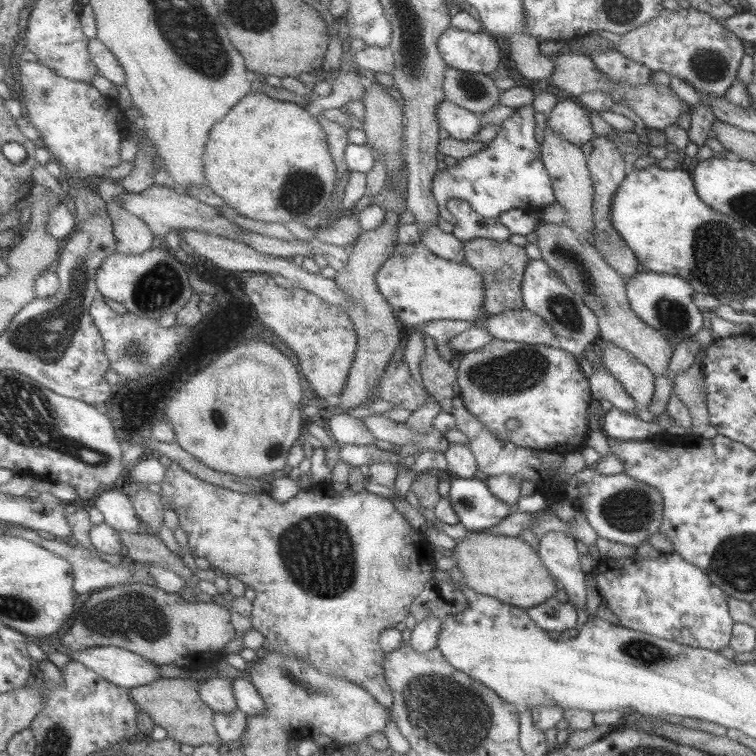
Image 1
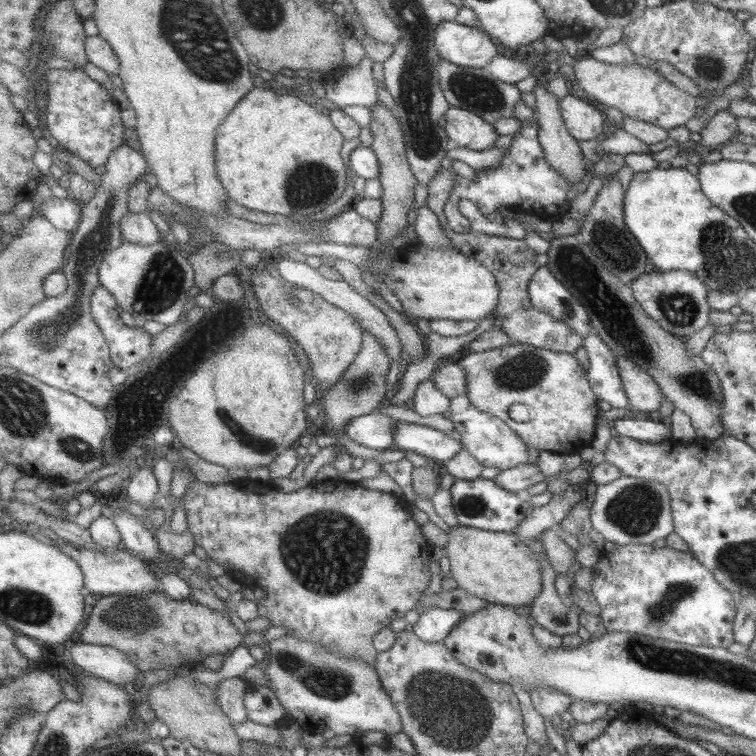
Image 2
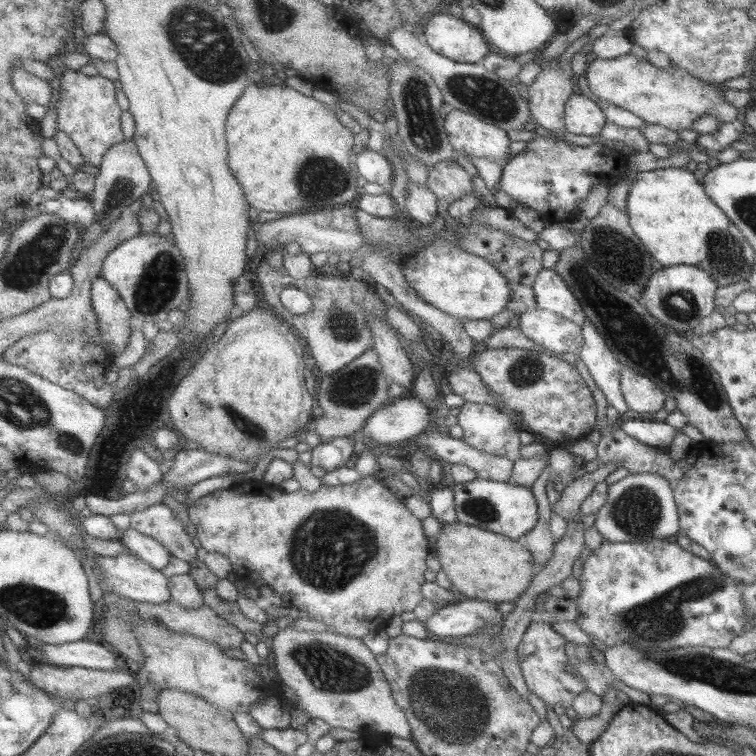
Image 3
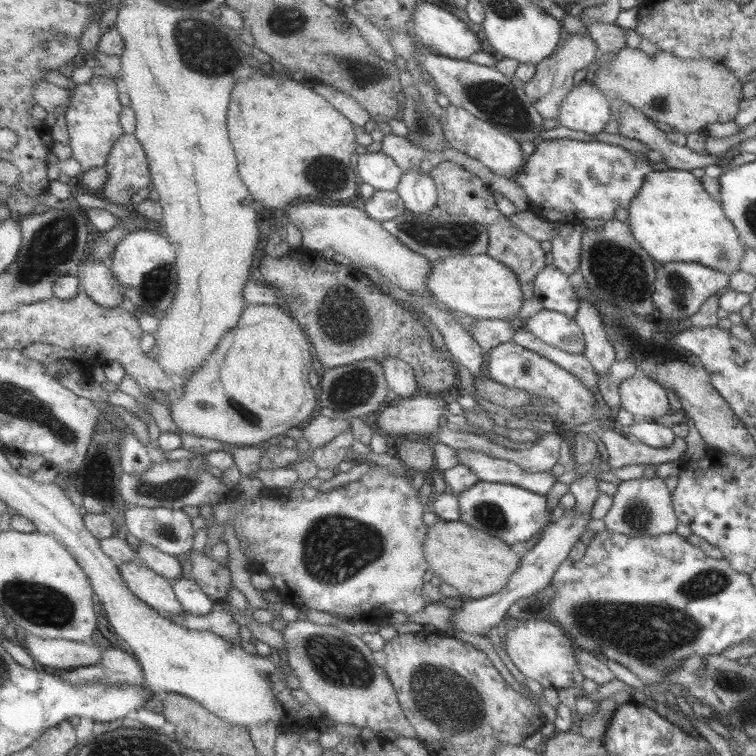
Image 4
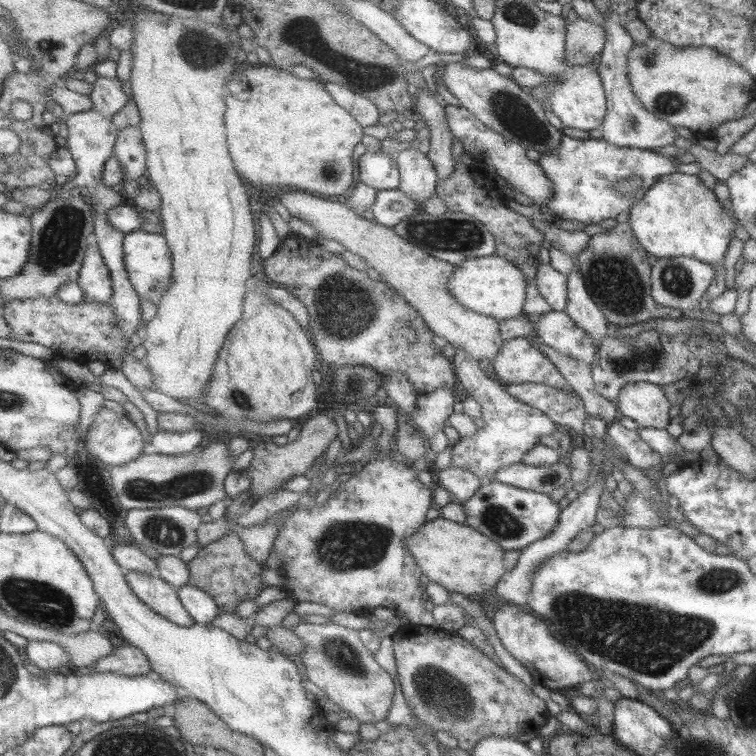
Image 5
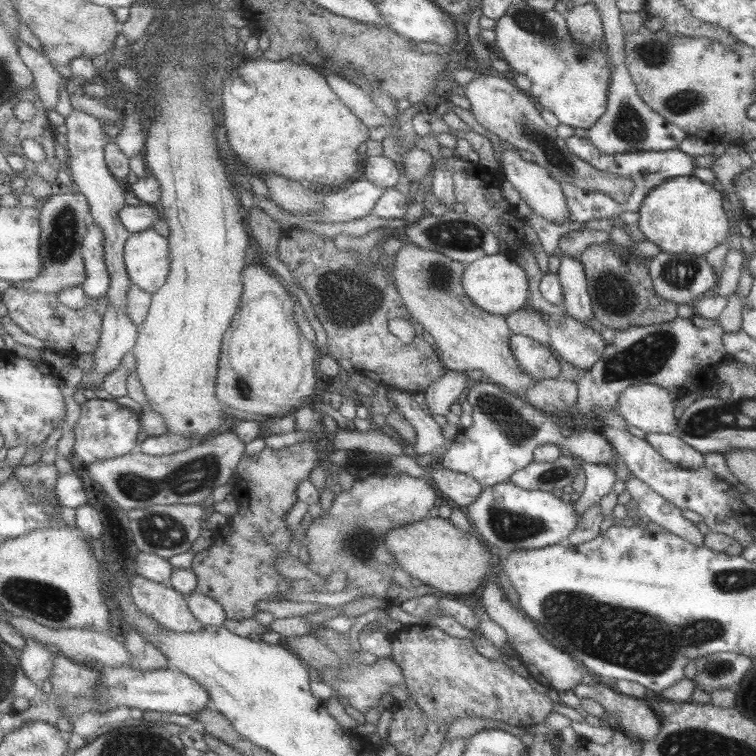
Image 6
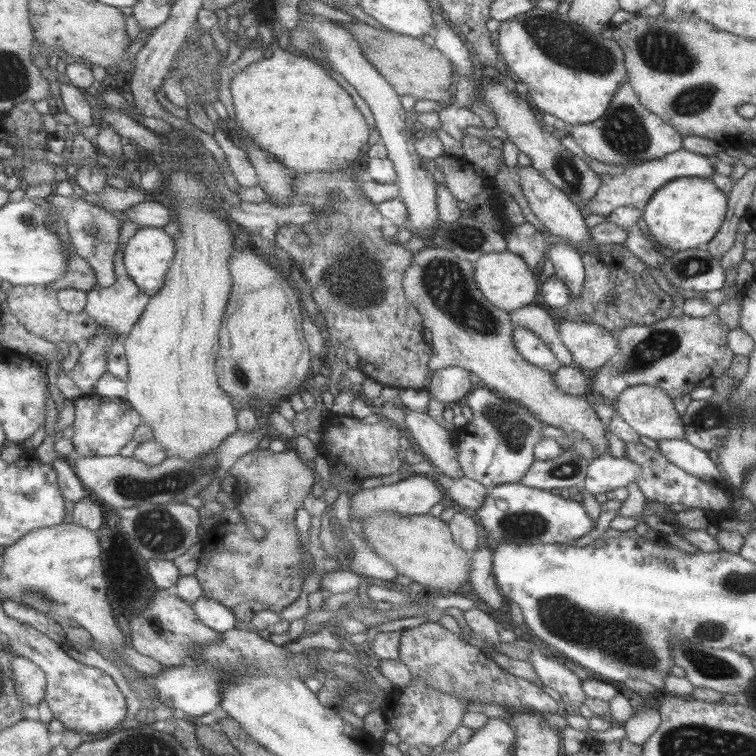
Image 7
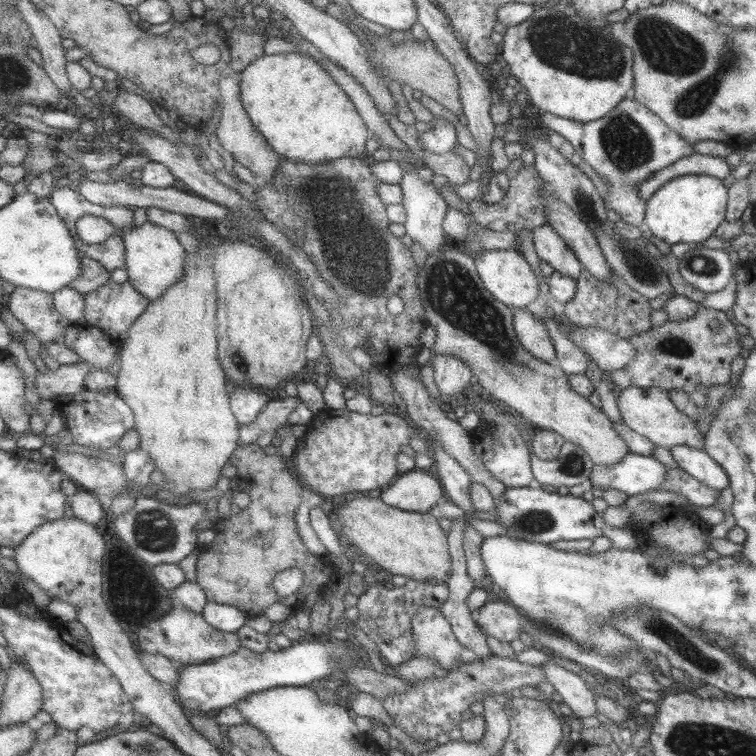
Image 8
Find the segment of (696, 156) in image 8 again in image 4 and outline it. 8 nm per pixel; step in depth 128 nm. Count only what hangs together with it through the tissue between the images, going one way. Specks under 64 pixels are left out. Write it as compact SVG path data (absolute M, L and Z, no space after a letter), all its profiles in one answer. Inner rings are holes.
M562 138L562 139L544 139L536 144L537 147L533 150L533 153L528 157L526 156L525 163L521 166L521 171L515 176L514 179L519 186L522 187L522 190L526 192L528 198L530 199L530 210L534 211L538 216L548 219L557 223L581 223L584 218L590 218L594 220L609 221L610 219L615 218L616 208L628 208L631 202L634 200L634 196L638 194L637 190L640 188L642 182L644 182L644 177L650 172L654 171L652 166L648 163L648 160L637 159L634 155L631 155L626 151L622 146L616 146L614 144L609 144L603 141L578 141L573 140L572 138Z

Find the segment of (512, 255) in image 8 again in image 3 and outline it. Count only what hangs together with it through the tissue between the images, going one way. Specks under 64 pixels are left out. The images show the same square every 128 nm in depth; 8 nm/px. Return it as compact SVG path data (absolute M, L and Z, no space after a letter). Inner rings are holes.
M436 237L425 249L405 260L405 275L430 304L458 318L490 320L506 309L512 300L508 279L489 260L465 251L446 237Z

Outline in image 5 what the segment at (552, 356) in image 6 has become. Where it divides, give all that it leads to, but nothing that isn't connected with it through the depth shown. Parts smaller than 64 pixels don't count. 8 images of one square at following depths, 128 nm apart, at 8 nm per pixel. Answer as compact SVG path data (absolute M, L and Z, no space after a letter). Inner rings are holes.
M527 337L505 341L492 363L504 385L532 382L575 393L573 386L562 376L556 365L538 348L532 346Z

